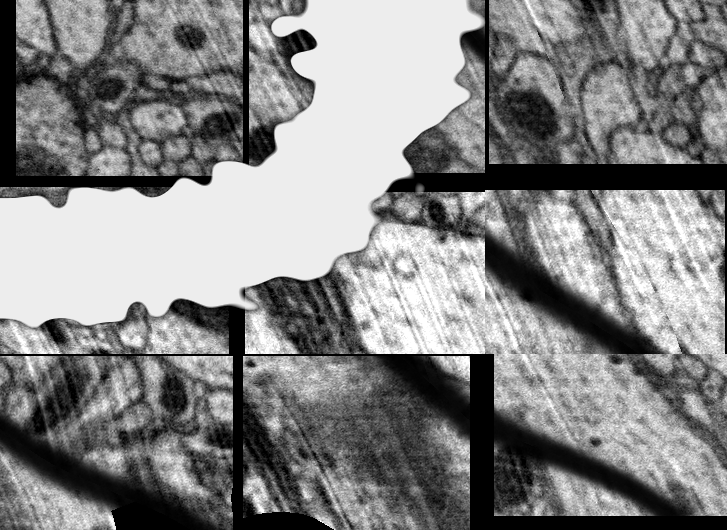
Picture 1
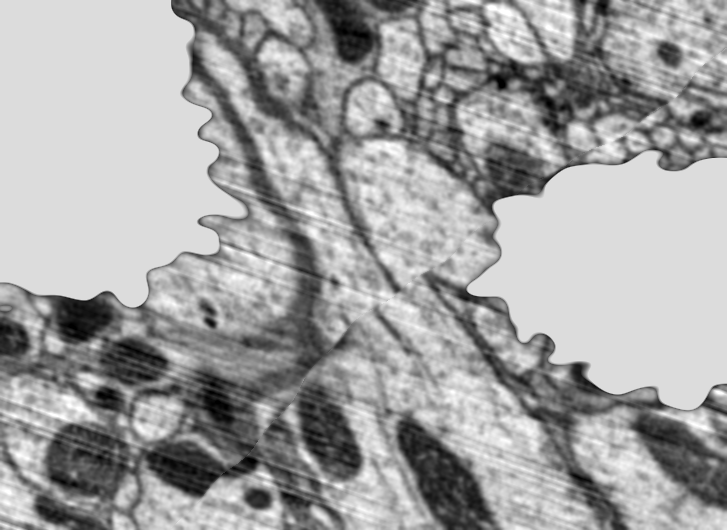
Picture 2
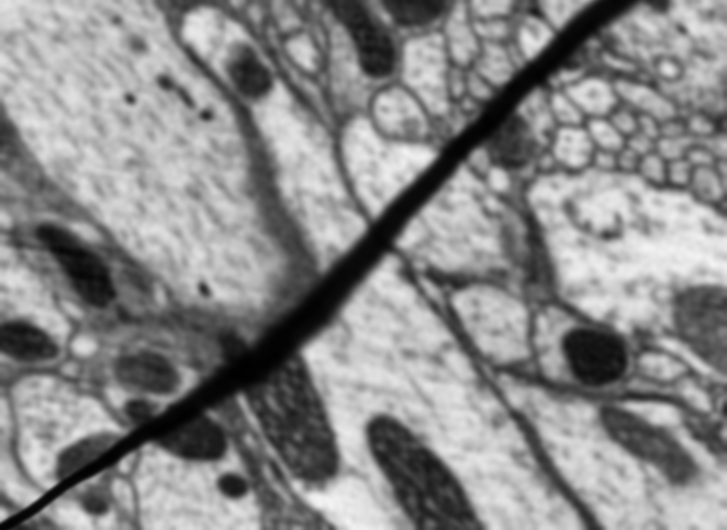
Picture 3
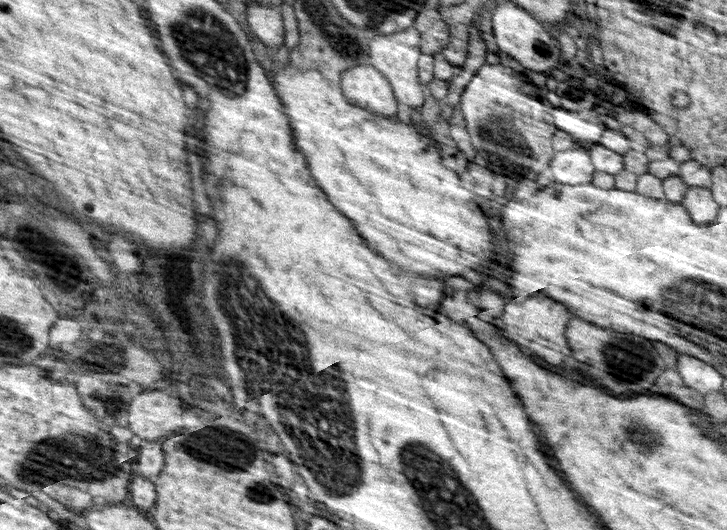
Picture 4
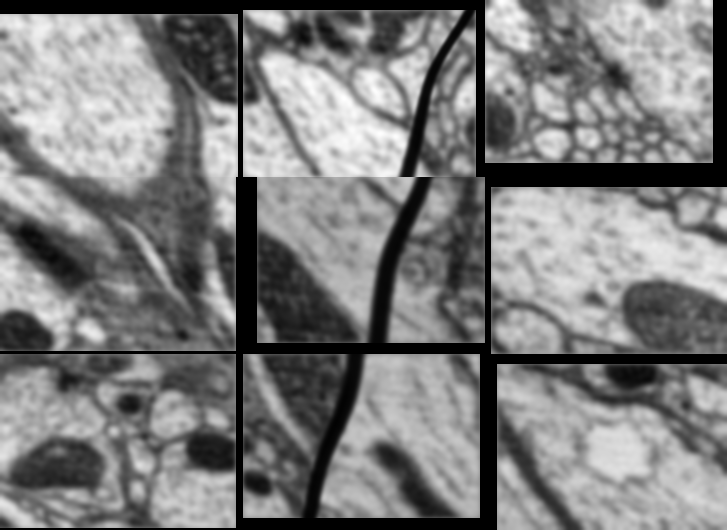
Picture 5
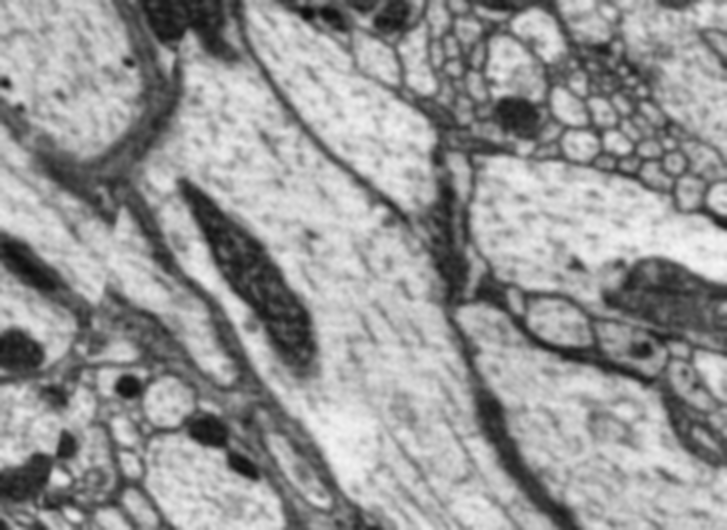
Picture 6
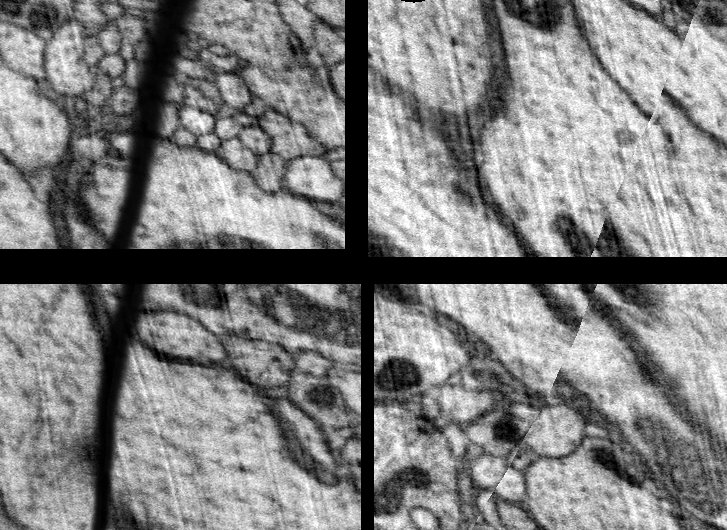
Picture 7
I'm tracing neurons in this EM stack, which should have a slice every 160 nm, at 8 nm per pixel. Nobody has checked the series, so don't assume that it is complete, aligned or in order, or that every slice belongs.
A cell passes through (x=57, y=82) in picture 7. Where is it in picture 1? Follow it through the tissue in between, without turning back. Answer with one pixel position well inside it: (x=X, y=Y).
(x=649, y=26)

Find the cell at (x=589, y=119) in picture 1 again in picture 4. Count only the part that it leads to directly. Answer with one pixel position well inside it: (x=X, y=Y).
(x=365, y=87)

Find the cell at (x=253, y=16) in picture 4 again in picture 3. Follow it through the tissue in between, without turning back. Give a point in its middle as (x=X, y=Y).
(x=301, y=49)

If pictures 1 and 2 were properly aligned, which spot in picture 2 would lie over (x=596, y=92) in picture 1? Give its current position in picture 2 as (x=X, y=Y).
(x=356, y=112)

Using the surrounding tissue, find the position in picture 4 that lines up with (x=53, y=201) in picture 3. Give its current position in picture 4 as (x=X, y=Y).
(x=31, y=193)

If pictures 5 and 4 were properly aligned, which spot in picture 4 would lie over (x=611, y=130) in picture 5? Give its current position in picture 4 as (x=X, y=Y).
(x=625, y=152)

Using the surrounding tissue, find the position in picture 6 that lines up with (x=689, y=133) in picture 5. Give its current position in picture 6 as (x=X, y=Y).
(x=717, y=136)

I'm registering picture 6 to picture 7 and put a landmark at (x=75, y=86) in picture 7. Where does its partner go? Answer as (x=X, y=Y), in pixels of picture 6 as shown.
(x=422, y=92)

